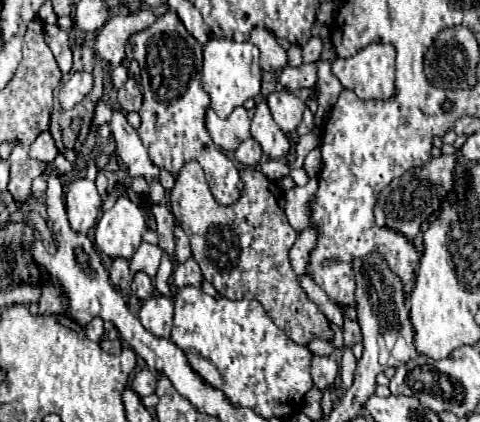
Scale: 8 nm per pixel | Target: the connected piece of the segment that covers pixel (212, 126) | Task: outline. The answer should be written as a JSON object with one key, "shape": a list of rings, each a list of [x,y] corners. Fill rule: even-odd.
{"shape":[[[237,107],[227,119],[219,119],[213,109],[205,113],[205,127],[213,139],[213,143],[225,151],[239,147],[243,139],[249,135],[249,117],[245,107]]]}

